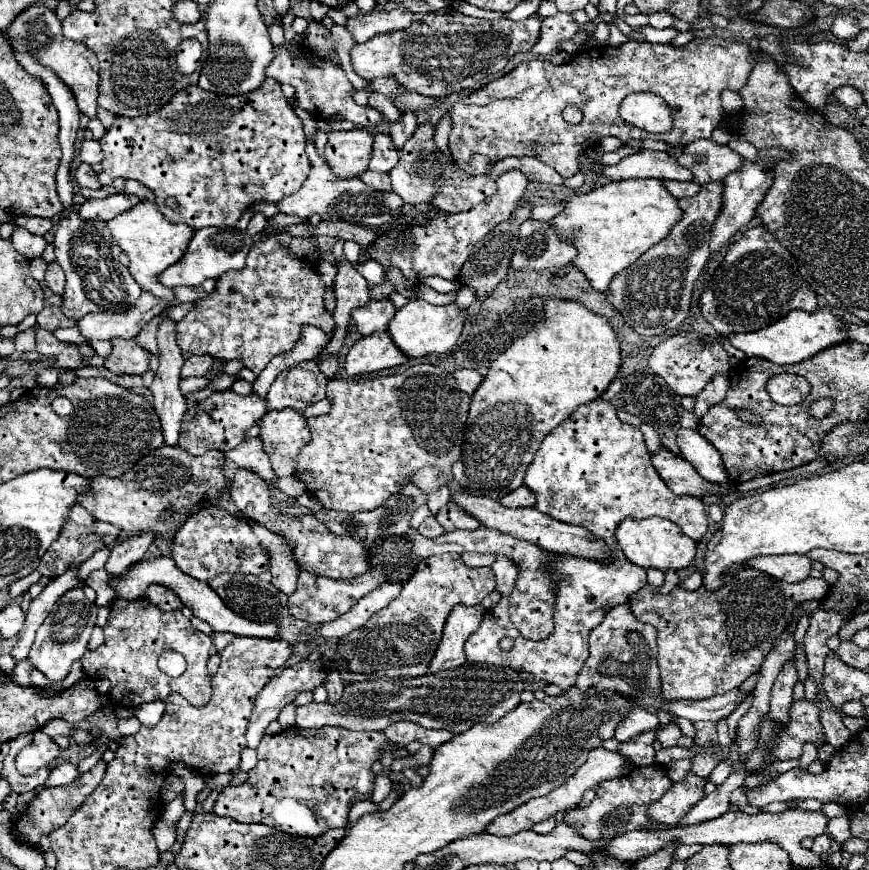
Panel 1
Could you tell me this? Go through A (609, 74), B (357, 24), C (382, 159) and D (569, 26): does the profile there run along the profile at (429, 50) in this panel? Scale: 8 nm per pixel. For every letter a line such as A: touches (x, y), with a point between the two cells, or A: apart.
A: touches (472, 90)
B: touches (387, 32)
C: apart
D: touches (539, 36)

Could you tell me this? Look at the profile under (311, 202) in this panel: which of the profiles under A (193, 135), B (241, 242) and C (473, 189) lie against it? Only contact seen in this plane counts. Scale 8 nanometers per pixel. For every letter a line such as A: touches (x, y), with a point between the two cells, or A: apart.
A: touches (306, 176)
B: apart
C: touches (399, 195)

